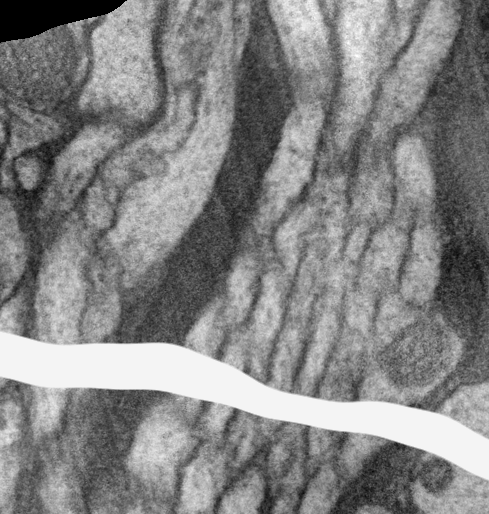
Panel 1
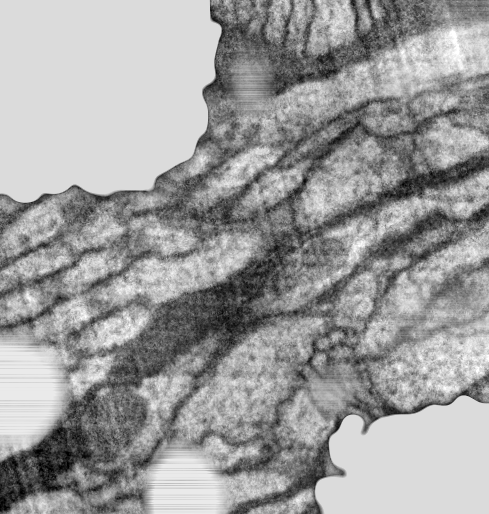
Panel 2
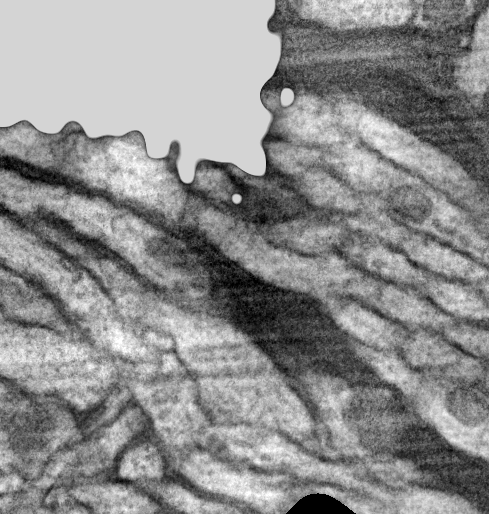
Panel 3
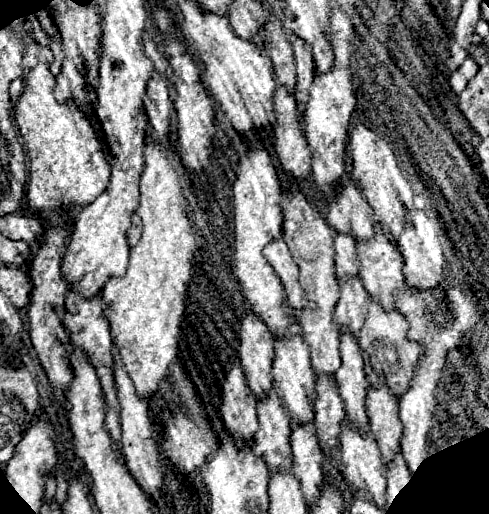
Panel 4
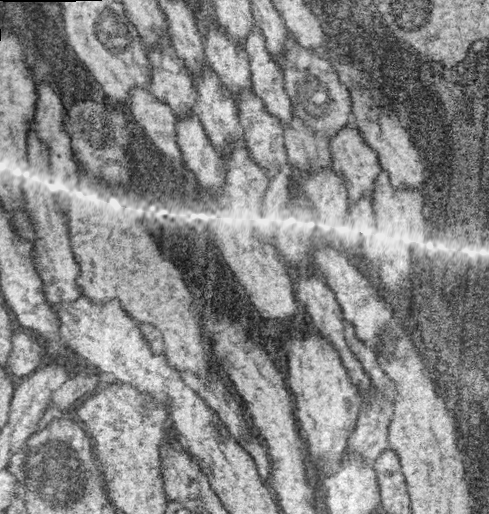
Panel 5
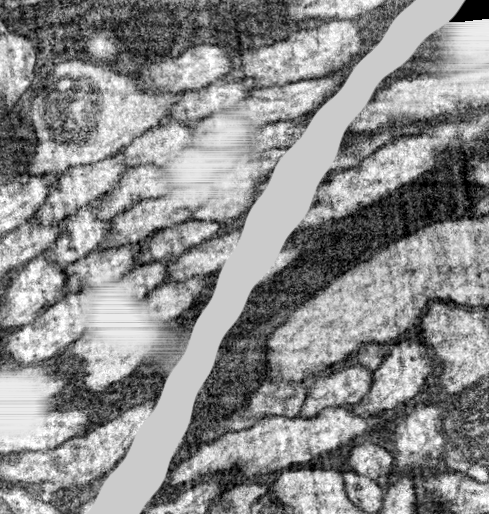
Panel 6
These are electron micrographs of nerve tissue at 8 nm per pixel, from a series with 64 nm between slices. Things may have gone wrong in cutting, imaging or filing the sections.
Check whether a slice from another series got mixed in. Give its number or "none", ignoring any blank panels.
none

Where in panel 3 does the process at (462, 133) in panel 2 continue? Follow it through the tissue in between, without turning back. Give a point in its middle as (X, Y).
(31, 138)

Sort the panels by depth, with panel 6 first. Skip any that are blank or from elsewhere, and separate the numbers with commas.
6, 1, 4, 5, 3, 2

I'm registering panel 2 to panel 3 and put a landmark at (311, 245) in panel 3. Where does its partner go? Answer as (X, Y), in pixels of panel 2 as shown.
(177, 245)

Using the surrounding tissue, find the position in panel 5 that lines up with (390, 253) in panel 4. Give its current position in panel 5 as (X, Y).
(377, 184)

